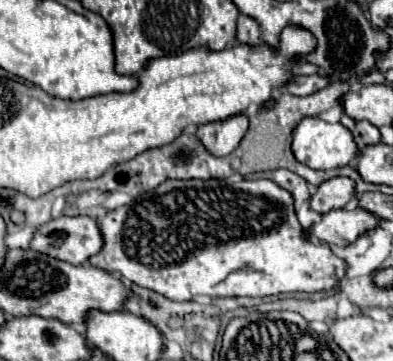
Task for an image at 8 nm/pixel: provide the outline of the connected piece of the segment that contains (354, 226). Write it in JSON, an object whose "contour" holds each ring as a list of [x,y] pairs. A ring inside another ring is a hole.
{"contour":[[[335,209],[321,217],[319,223],[313,223],[303,231],[305,237],[315,235],[321,243],[327,243],[329,247],[347,247],[353,243],[363,231],[377,225],[377,219],[363,211],[363,209]]]}

